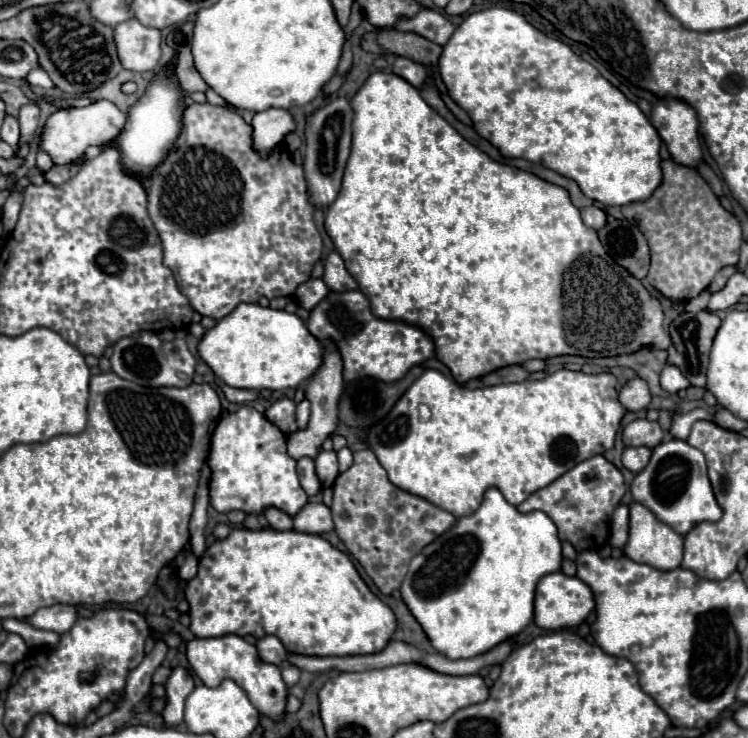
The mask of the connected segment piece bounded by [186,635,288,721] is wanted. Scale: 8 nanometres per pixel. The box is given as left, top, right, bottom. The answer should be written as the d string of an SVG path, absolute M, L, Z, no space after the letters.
M224 635L216 639L192 639L186 647L186 655L194 673L202 679L206 687L218 687L222 679L234 679L246 691L246 695L250 695L250 701L254 703L254 707L258 707L258 711L262 711L264 717L272 721L284 719L288 703L288 687L282 681L280 669L272 663L264 663L258 657L256 647L244 641L242 637Z

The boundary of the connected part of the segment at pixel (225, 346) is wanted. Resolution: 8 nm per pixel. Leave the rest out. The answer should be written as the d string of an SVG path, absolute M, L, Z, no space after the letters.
M240 303L230 315L206 331L198 353L214 375L230 387L282 391L296 389L318 371L324 347L298 315L256 303Z

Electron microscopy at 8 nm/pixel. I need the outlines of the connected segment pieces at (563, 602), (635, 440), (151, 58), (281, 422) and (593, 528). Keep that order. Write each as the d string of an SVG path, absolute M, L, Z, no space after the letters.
M562 571L544 575L536 587L534 601L534 623L542 629L562 629L562 627L578 627L588 613L594 609L594 595L586 583L578 577L568 577Z
M636 419L622 431L622 441L626 447L656 447L662 441L662 429L658 423L652 423L648 419Z
M128 19L114 27L114 43L124 69L150 71L160 59L160 31L144 27L138 19Z
M288 397L276 401L270 409L266 409L266 417L280 429L284 431L286 435L294 433L298 427L296 427L296 403Z
M596 455L578 463L548 487L530 495L526 501L518 505L518 511L544 511L556 523L560 539L570 541L576 547L576 551L598 549L608 541L610 519L624 493L626 487L622 473L602 455Z

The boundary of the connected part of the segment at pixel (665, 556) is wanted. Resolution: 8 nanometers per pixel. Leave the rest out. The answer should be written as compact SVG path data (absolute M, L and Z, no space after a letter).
M640 503L630 505L630 535L624 547L624 553L634 559L636 563L646 563L658 571L672 571L678 569L682 563L682 545L684 537L670 529L666 523L658 521L650 509Z

